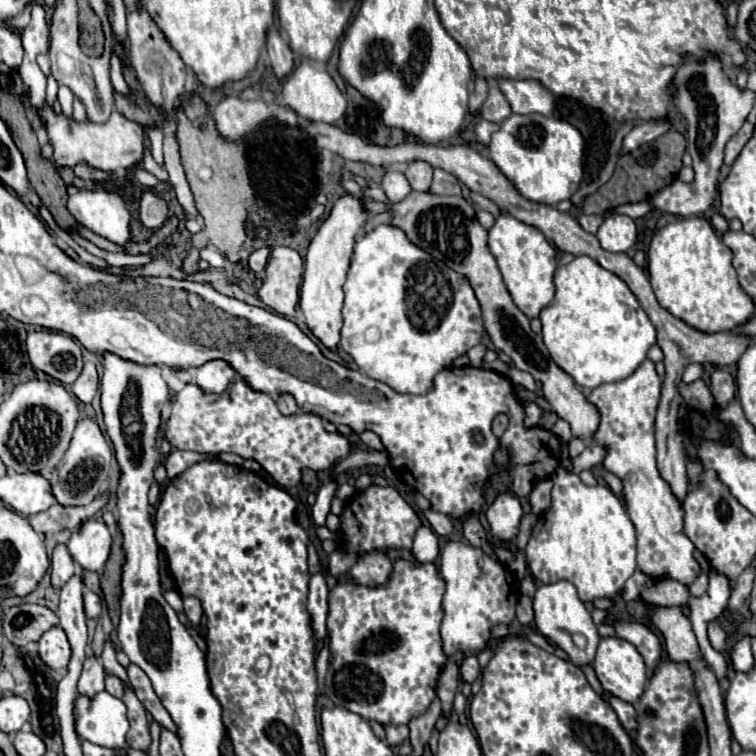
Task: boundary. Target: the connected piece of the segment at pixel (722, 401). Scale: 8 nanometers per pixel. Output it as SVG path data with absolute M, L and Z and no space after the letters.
M716 369L710 375L710 393L714 397L714 405L716 407L726 407L730 401L734 401L736 397L736 381L728 371Z

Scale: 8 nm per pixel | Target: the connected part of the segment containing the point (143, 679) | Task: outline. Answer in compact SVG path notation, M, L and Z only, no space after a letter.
M130 665L130 667L128 667L128 679L130 679L132 687L134 687L136 697L138 697L140 703L146 707L146 711L148 711L164 729L168 729L168 731L172 731L174 735L178 735L176 723L172 721L172 717L168 715L168 711L162 707L162 703L160 703L160 699L156 697L154 689L152 689L148 677L146 677L146 673L144 673L140 667Z

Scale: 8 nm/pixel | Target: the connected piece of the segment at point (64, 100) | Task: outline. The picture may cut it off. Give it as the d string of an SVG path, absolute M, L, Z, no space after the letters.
M58 85L58 100L62 114L66 117L72 117L74 95L66 85Z

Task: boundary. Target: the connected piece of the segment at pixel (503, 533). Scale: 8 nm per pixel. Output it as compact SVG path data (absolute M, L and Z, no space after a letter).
M510 491L498 493L496 499L492 501L492 505L486 509L486 519L490 523L490 529L492 529L494 537L498 537L502 541L510 541L516 537L520 517L522 517L520 501Z

